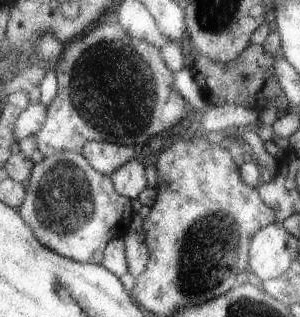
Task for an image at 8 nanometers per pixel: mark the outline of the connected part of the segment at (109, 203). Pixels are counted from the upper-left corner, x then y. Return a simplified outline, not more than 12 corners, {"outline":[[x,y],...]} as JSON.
{"outline":[[80,153],[33,164],[16,207],[43,247],[100,265],[131,200]]}

